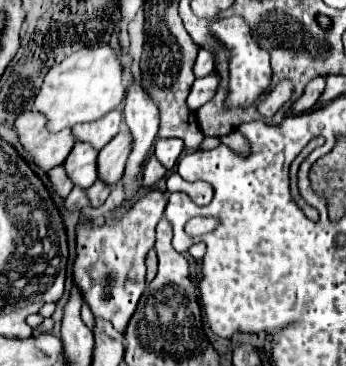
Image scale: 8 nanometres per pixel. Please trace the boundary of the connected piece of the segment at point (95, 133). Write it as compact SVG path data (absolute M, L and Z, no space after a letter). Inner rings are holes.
M115 108L97 122L77 124L71 132L77 142L87 142L95 150L101 150L121 128L123 128L123 114L119 108Z

